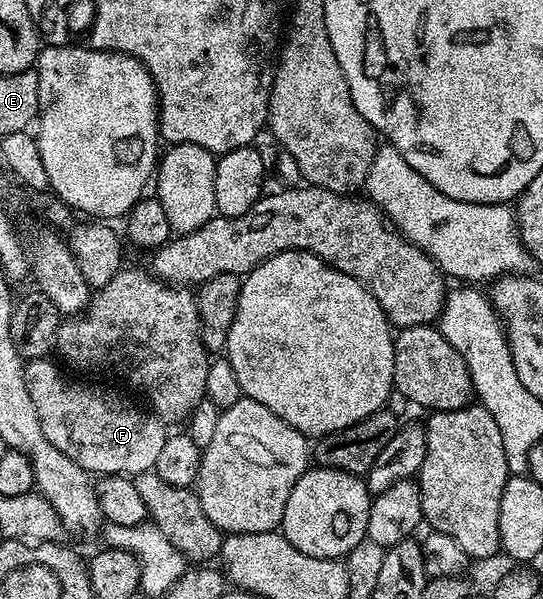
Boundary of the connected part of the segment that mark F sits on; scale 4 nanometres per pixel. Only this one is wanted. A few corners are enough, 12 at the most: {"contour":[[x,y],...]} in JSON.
{"contour":[[25,365],[47,441],[89,474],[151,471],[167,425],[114,392]]}

